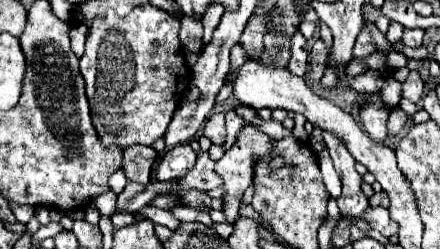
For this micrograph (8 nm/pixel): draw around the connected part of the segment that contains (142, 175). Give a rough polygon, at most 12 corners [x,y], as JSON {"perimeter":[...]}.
{"perimeter":[[132,145],[124,151],[120,169],[128,181],[150,183],[158,153]]}

